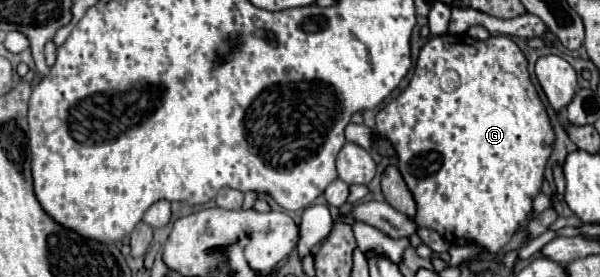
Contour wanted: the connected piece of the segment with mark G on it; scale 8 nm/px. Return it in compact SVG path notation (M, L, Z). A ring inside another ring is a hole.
M468 34L432 36L422 46L422 50L420 50L418 64L416 64L416 70L414 70L414 76L412 76L410 84L402 90L402 94L396 100L392 100L388 106L384 106L378 112L378 116L376 116L376 128L370 129L364 124L350 122L346 126L346 130L344 130L344 134L346 134L346 140L348 142L354 142L354 144L358 144L366 150L370 150L372 146L373 135L388 138L392 142L392 146L396 148L398 166L400 166L400 172L404 176L404 182L408 184L408 188L410 188L410 192L412 192L412 196L416 200L416 216L414 216L414 222L418 226L436 230L448 244L454 244L454 246L476 244L476 246L482 246L490 254L500 252L510 242L510 238L514 236L514 232L518 230L518 226L532 212L532 200L536 198L536 194L542 188L544 168L546 168L546 162L550 158L552 142L554 142L554 130L550 126L546 108L542 106L542 102L540 102L540 98L538 98L532 82L530 82L530 74L528 74L528 68L526 68L526 58L520 52L520 48L508 36L492 36L488 40L474 40Z

